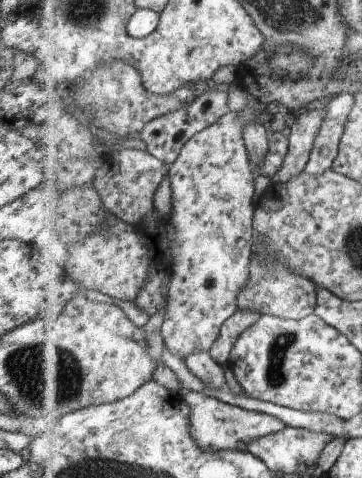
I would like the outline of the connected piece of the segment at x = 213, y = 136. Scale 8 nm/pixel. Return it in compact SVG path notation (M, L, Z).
M254 106L240 112L229 112L206 130L193 136L178 160L169 168L173 209L170 224L174 227L172 284L167 293L167 316L162 325L162 338L166 348L187 359L197 350L211 351L220 337L221 328L239 309L237 298L251 276L256 203L256 178L245 143L245 126L249 122L267 125L273 107L255 110Z

